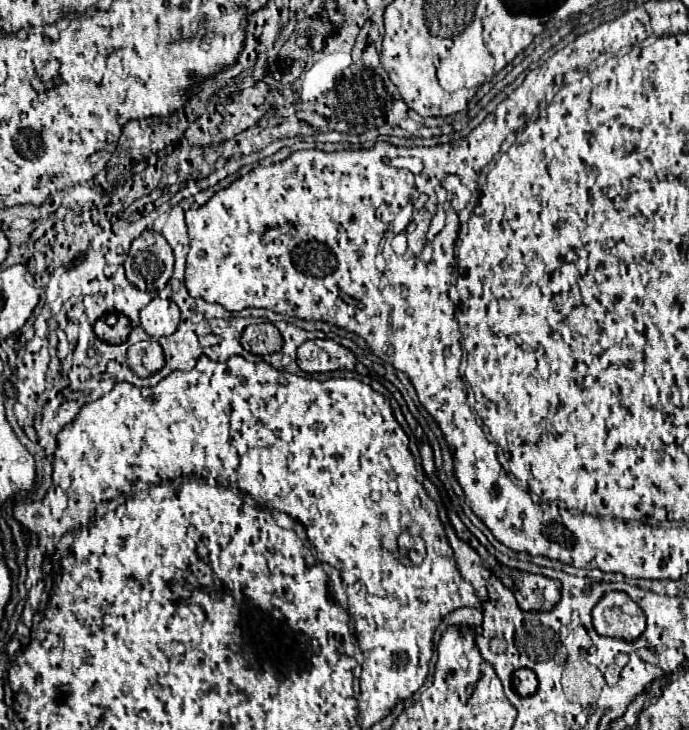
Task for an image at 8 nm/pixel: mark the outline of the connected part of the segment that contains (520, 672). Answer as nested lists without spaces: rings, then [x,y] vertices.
[[[520,668],[513,673],[514,677],[518,679],[518,685],[515,690],[521,696],[531,695],[536,692],[538,688],[538,680],[536,674],[528,668]]]

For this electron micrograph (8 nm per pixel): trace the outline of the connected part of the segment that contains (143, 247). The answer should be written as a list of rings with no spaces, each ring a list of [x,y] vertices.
[[[144,231],[134,239],[124,261],[126,279],[140,291],[162,291],[172,277],[172,267],[172,249],[156,231]]]

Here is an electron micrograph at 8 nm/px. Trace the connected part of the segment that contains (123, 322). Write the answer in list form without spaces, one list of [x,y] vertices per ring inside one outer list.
[[[118,315],[118,323],[112,327],[108,325],[104,319],[98,319],[96,325],[94,325],[94,333],[98,335],[98,339],[106,341],[106,343],[112,343],[112,345],[120,345],[120,343],[126,343],[128,335],[130,335],[130,319],[124,317],[124,315]]]

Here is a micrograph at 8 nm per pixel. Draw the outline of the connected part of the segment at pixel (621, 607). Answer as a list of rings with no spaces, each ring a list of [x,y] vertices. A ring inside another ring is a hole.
[[[620,591],[606,593],[592,609],[592,623],[598,635],[636,641],[646,629],[642,609]]]

